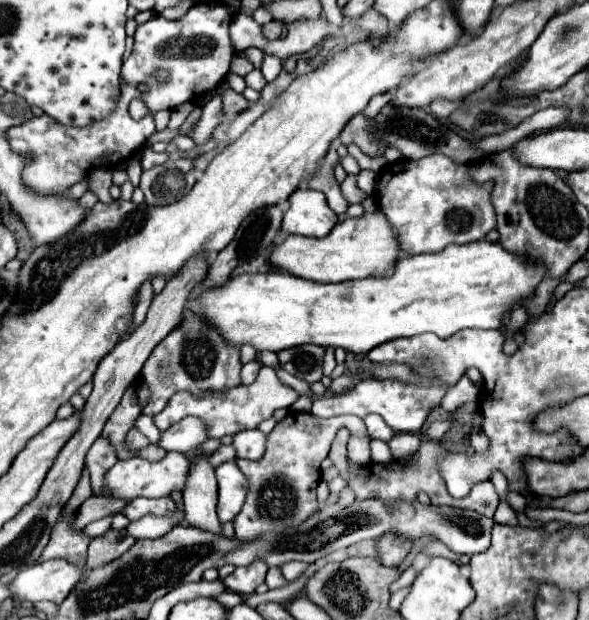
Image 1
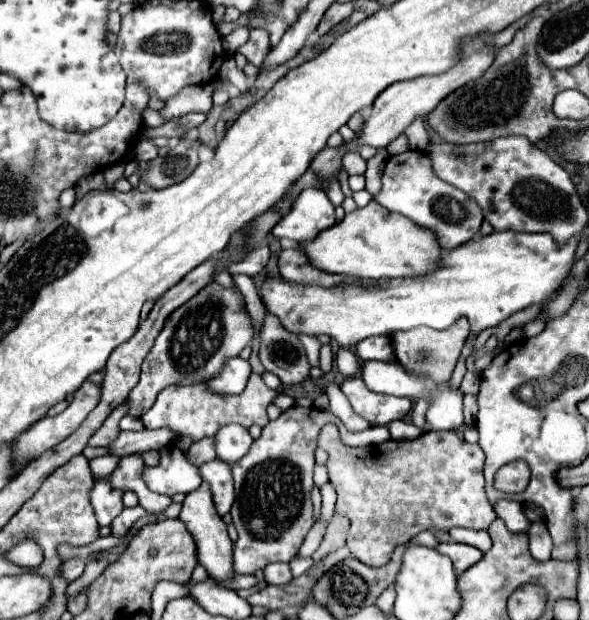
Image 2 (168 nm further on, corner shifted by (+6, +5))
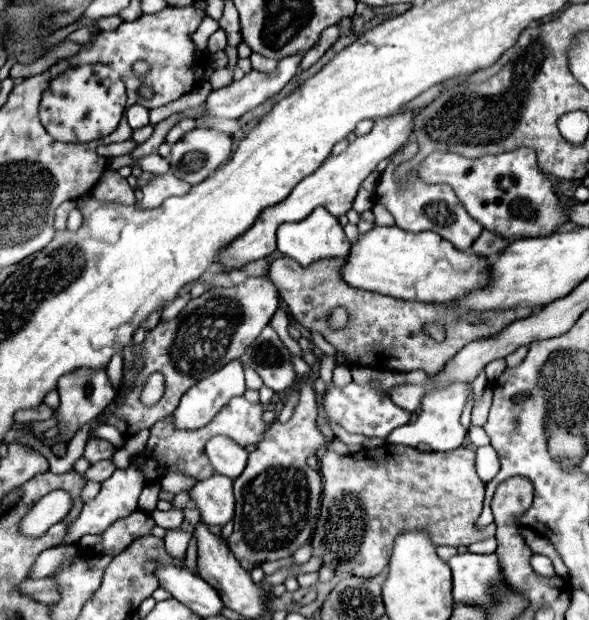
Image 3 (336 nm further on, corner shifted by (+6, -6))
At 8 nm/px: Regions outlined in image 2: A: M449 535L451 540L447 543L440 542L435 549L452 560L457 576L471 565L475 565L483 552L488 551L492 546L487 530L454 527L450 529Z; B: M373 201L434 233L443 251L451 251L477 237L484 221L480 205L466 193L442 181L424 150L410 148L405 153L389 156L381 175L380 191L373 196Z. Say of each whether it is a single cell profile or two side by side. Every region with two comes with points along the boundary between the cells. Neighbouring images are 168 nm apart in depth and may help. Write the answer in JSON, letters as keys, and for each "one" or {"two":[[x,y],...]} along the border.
{"A":{"two":[[451,540],[470,544],[483,551]]},"B":"one"}

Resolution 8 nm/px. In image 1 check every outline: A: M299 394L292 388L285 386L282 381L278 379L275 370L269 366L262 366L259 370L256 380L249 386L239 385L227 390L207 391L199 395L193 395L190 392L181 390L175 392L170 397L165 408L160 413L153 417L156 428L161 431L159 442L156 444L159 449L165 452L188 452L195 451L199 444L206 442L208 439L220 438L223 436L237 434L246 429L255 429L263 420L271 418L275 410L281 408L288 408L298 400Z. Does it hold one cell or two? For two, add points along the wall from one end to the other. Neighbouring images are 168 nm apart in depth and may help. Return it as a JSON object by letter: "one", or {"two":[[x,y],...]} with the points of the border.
{"A":{"two":[[161,431],[184,417],[195,416],[205,424],[205,434],[208,438]]}}

